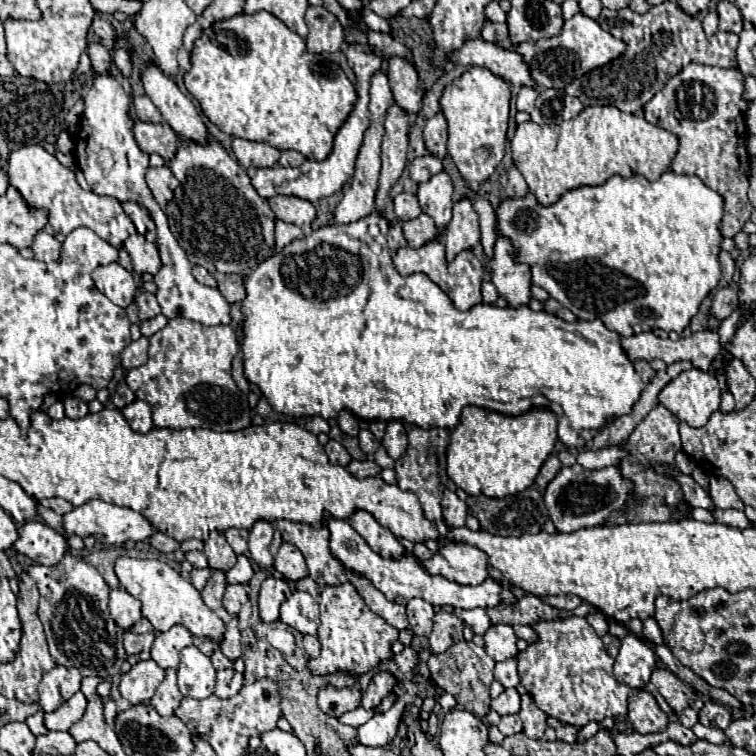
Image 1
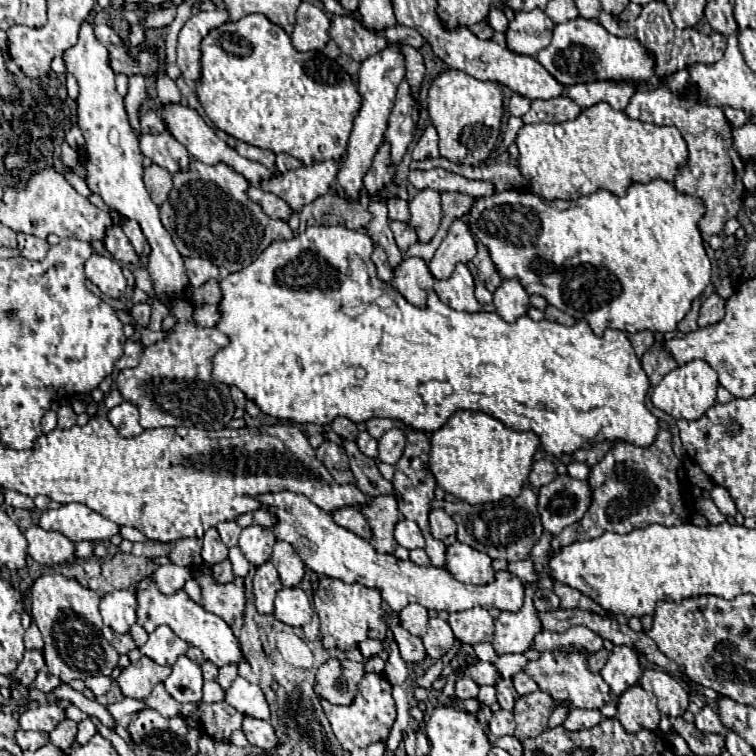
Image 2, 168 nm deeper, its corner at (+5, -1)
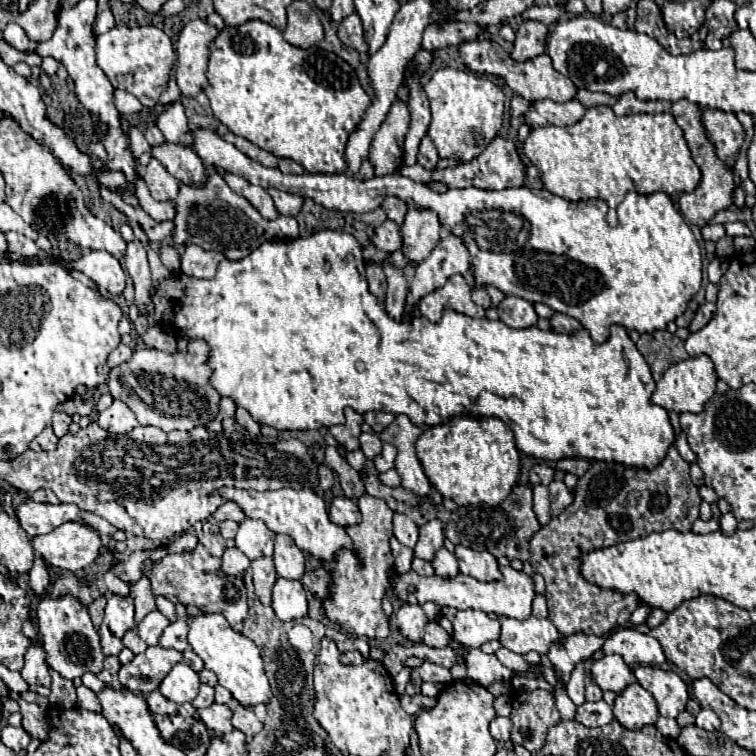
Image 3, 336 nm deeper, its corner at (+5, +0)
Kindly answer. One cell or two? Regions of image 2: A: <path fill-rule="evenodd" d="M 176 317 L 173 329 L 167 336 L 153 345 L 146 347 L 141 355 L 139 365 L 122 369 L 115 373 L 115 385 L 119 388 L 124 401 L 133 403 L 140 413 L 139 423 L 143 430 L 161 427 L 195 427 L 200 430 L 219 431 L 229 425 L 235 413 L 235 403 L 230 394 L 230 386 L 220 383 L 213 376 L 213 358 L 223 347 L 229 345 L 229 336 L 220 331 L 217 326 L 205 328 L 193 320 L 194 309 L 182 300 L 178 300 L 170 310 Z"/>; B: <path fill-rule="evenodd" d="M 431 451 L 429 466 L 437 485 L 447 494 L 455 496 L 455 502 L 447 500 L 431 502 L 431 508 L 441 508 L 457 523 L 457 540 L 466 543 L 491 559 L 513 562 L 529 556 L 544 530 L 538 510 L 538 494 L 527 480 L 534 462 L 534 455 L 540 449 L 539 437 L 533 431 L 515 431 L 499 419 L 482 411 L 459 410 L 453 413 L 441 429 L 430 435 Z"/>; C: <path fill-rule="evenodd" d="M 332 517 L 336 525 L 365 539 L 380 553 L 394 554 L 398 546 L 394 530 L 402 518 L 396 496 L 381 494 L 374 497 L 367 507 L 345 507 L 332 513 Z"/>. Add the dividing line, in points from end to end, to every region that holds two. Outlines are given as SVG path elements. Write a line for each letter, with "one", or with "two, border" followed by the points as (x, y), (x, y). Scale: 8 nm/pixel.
A: one
B: two, border (526, 485), (516, 496), (504, 497), (495, 501), (470, 504), (464, 500), (456, 500)
C: two, border (360, 509), (372, 533), (369, 541)

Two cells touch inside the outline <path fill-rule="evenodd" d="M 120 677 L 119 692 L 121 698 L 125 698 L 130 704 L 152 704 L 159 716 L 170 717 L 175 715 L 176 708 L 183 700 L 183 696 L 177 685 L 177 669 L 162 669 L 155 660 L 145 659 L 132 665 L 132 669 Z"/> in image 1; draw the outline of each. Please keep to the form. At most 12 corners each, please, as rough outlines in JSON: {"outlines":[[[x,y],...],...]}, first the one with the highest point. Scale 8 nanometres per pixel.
{"outlines":[[[155,660],[132,665],[119,692],[130,704],[150,703],[166,671]],[[167,668],[149,704],[159,716],[175,715],[183,696],[177,669]]]}

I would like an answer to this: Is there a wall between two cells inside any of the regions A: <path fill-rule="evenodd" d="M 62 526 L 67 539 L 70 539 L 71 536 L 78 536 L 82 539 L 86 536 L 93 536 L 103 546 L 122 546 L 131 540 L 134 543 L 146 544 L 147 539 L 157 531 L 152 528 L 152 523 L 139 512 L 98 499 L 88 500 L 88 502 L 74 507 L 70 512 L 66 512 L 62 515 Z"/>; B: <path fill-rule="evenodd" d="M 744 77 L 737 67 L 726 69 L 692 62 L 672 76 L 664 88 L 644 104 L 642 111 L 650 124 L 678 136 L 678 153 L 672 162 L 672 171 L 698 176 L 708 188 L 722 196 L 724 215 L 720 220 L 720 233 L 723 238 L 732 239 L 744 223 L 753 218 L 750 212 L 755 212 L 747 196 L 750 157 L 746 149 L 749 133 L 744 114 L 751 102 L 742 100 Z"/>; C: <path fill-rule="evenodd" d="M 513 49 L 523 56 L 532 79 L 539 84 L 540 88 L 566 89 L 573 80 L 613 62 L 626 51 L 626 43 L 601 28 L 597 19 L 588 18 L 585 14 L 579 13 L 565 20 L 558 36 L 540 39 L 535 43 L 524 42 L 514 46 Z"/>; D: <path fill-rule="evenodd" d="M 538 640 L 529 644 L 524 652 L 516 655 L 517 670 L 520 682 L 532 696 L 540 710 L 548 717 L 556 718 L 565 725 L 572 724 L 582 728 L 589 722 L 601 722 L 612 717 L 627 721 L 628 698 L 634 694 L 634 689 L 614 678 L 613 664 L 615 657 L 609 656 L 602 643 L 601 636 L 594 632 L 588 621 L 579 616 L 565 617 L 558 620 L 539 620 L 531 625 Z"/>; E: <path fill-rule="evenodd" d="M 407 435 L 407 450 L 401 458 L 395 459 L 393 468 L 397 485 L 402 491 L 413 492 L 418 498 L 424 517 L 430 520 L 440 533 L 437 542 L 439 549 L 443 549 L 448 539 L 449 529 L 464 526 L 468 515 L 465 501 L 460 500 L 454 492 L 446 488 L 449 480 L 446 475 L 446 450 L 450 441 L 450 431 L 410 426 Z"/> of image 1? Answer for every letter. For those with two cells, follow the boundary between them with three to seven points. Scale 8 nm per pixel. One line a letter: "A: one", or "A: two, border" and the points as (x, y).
A: one
B: one
C: one
D: one
E: two, border (446, 488), (442, 492), (440, 509), (443, 521), (449, 528)

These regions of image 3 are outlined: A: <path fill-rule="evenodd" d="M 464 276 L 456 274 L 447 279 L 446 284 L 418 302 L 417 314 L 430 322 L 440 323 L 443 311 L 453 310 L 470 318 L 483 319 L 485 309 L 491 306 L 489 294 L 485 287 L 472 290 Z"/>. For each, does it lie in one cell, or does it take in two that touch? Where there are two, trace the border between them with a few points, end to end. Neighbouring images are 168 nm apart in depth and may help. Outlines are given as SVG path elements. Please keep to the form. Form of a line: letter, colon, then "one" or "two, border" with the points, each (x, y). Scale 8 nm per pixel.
A: two, border (472, 290), (471, 298), (484, 309)

